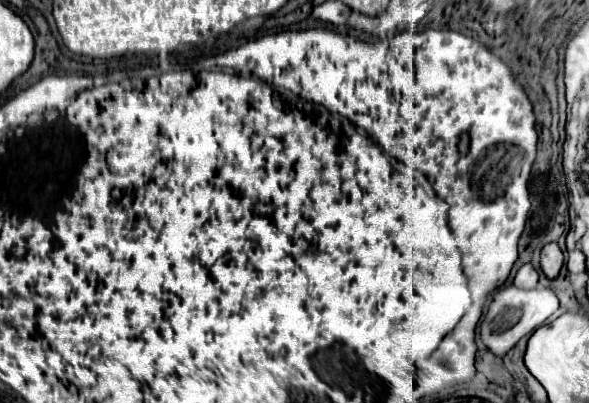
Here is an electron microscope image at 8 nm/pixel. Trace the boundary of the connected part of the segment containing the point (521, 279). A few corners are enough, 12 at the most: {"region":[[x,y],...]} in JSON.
{"region":[[530,263],[522,265],[514,275],[514,285],[534,289],[538,273]]}

